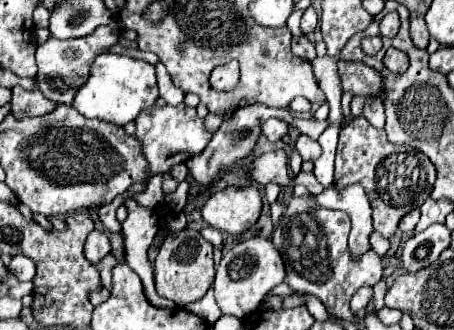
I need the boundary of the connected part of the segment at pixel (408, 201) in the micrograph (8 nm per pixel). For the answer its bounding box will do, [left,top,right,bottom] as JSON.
[334,116,436,238]

